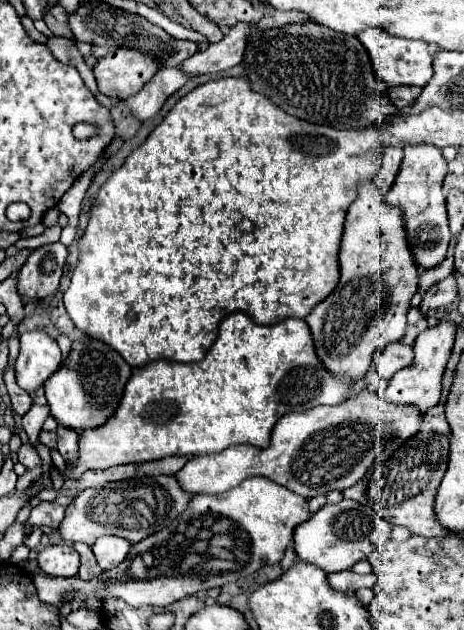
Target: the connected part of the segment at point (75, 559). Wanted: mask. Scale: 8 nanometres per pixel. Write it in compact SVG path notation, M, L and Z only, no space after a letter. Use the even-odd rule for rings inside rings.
M48 545L38 553L38 565L52 577L74 577L80 567L80 555L72 545Z

